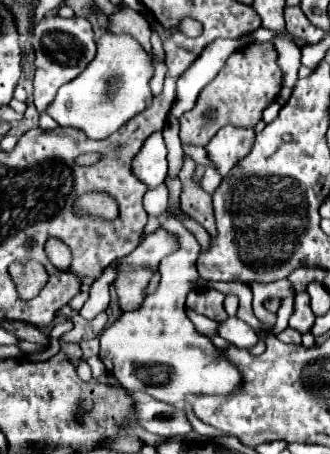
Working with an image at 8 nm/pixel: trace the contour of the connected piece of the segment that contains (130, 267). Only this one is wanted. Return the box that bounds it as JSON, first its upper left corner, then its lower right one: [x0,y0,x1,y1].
[112,227,178,311]

